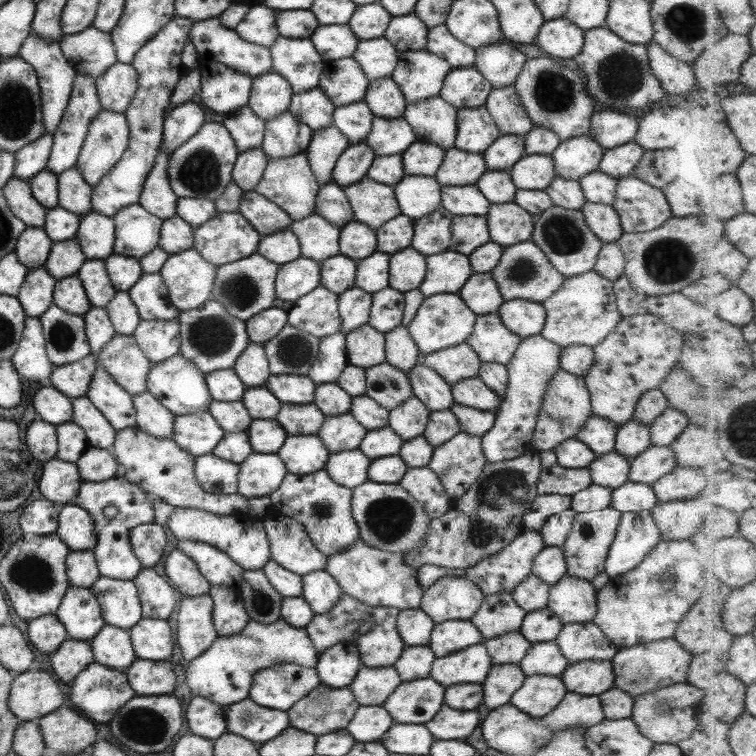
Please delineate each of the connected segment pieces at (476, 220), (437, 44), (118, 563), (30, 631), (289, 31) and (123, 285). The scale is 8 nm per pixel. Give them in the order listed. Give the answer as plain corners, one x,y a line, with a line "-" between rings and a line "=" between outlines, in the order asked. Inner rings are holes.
469,215
451,219
450,244
447,250
467,256
489,241
485,217
=
444,24
428,30
425,50
447,61
452,69
474,66
473,48
457,41
=
119,472
103,482
81,481
77,496
74,498
74,506
85,510
86,514
91,516
91,520
93,520
97,543
91,551
100,576
132,581
142,566
131,550
129,530
137,525
154,522
154,510
148,494
137,485
127,481
123,473
-
109,505
117,509
117,514
112,518
105,518
102,510
=
52,614
29,620
27,626
29,626
27,628
27,640
37,650
47,652
47,654
53,653
64,640
68,639
63,625
=
309,9
275,11
275,23
283,38
309,38
319,26
=
113,252
104,258
104,266
111,286
119,292
128,291
142,275
138,258

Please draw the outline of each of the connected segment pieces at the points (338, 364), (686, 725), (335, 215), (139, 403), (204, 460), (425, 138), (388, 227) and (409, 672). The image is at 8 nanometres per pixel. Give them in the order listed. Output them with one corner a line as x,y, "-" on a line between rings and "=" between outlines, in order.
340,331
320,338
317,357
306,376
315,386
336,383
341,371
347,366
345,336
=
673,683
659,689
635,696
630,719
637,730
651,742
657,744
672,744
689,738
697,726
703,689
691,686
689,683
=
333,182
323,185
317,191
313,212
338,229
354,220
342,187
=
143,392
132,397
136,428
155,438
172,439
172,426
175,415
171,414
157,400
=
211,453
194,457
193,475
206,493
235,493
238,470
239,465
217,458
=
439,95
406,104
402,117
417,141
433,143
445,150
454,146
456,110
=
399,213
390,218
375,230
376,251
392,255
411,244
413,236
413,220
=
427,645
411,646
402,651
392,667
397,671
399,678
407,682
429,676
434,660
435,656

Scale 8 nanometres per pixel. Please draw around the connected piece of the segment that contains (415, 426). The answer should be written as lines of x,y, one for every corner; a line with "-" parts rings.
411,396
400,406
388,411
387,424
402,442
409,441
422,435
429,420
429,413
415,396

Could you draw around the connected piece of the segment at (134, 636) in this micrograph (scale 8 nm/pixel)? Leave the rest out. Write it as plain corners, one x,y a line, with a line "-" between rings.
141,618
128,631
137,659
162,661
170,658
173,642
166,620

